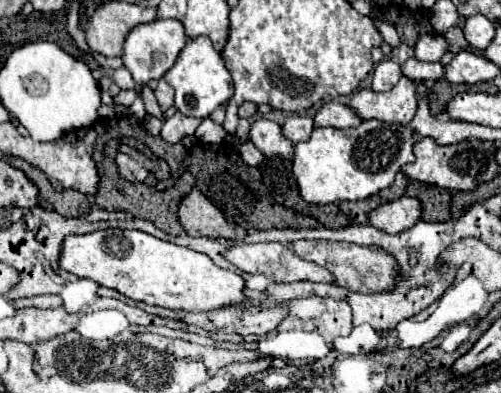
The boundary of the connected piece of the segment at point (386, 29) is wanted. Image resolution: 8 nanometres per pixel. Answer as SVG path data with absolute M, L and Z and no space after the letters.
M375 21L375 25L377 25L377 29L381 31L383 39L385 39L391 47L399 47L399 45L401 45L401 37L397 35L397 31L395 31L395 27L393 27L393 25L383 23L383 21Z

